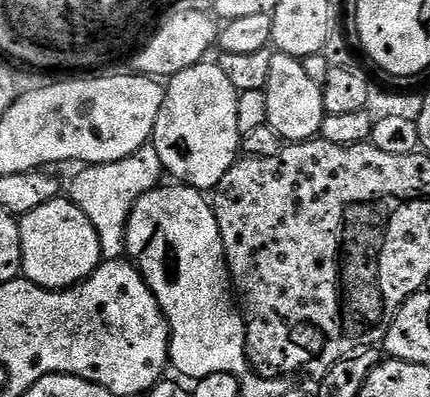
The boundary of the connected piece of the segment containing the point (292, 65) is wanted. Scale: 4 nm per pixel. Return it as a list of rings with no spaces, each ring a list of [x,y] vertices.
[[[273,51],[270,58],[270,78],[263,92],[266,94],[267,125],[284,142],[314,140],[320,136],[320,127],[326,115],[324,110],[324,89],[321,81],[316,80],[304,69],[305,61],[298,56]]]

